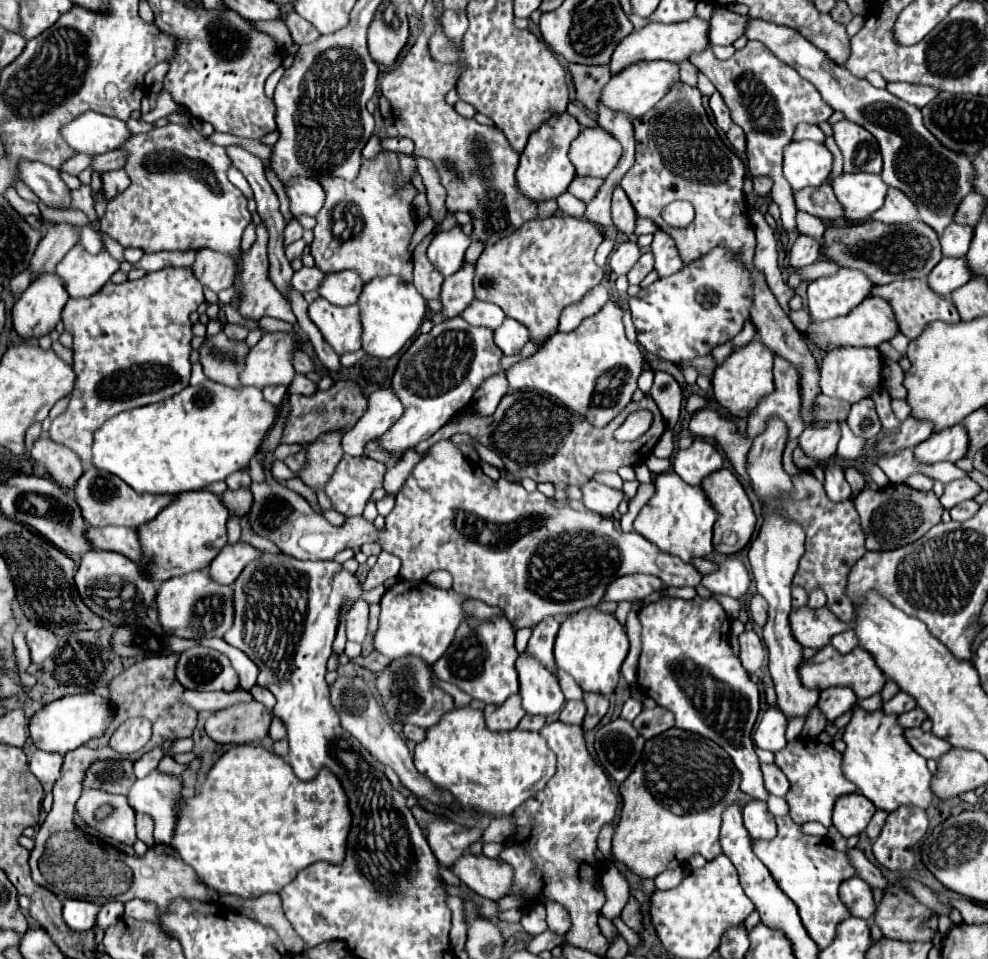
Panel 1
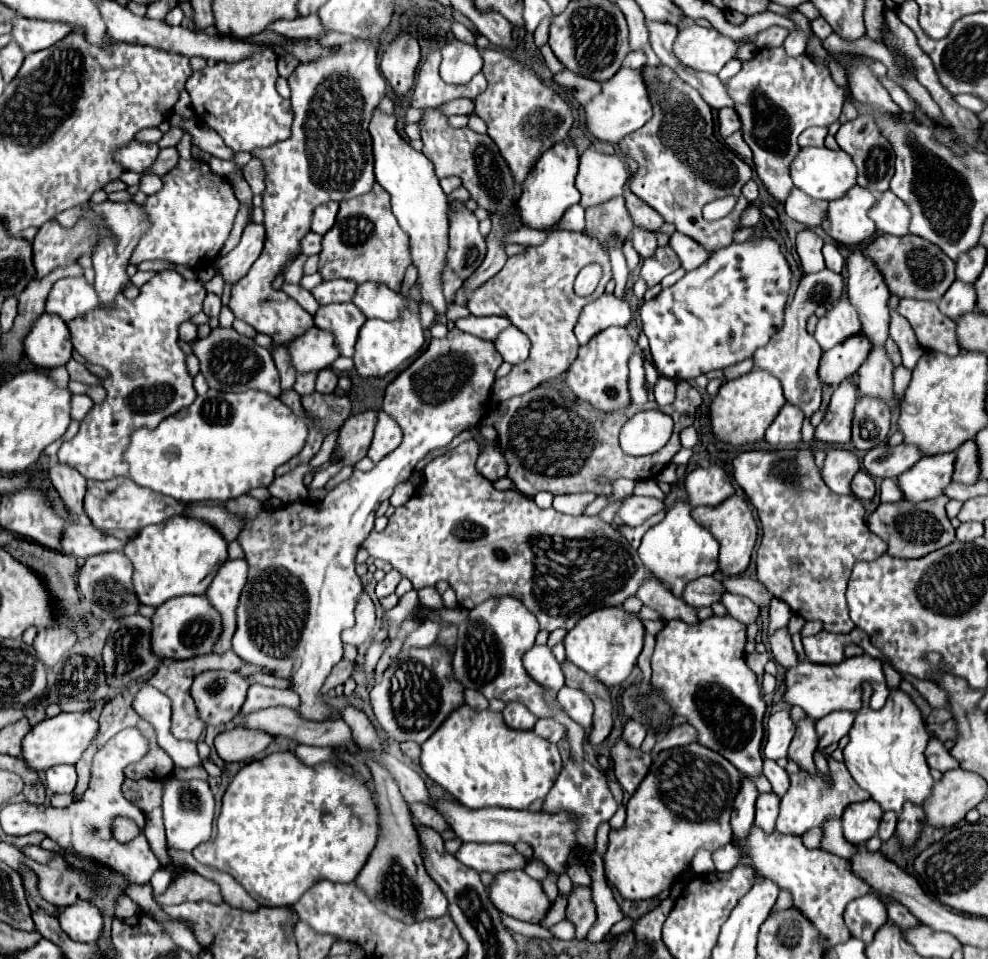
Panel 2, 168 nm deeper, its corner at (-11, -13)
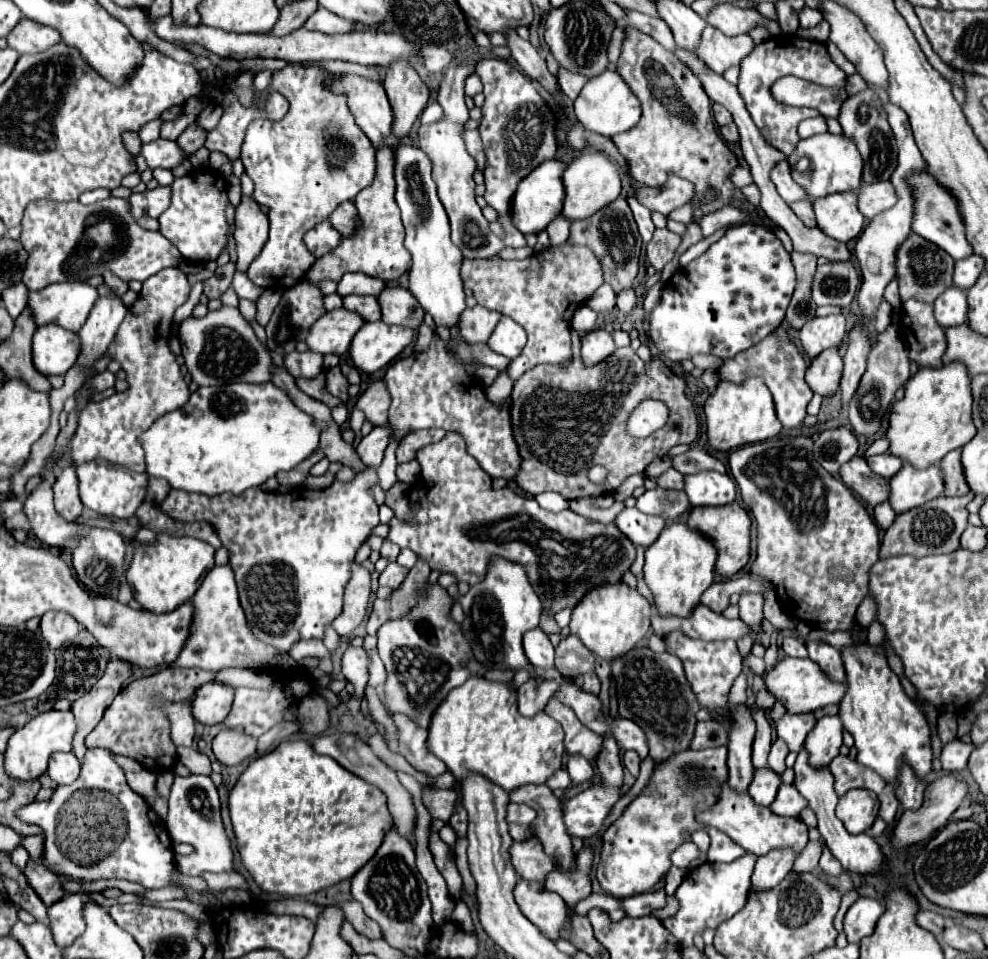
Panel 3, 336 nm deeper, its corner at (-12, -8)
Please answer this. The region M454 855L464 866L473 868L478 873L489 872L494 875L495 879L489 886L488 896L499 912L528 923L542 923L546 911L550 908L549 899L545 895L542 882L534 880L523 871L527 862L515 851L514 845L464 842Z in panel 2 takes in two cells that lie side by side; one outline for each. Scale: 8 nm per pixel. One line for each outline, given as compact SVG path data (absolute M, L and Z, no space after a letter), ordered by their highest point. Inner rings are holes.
M464 842L454 855L464 866L492 875L505 870L523 869L527 863L515 851L514 845L505 843Z
M523 869L498 872L494 878L488 896L499 912L528 923L542 923L550 908L542 882L528 876Z

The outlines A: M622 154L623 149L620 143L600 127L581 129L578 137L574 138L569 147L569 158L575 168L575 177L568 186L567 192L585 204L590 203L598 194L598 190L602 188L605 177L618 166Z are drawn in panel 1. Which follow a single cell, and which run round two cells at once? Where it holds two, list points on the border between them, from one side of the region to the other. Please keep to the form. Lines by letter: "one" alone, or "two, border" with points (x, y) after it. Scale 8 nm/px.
A: two, border (575, 176), (590, 177), (604, 179)

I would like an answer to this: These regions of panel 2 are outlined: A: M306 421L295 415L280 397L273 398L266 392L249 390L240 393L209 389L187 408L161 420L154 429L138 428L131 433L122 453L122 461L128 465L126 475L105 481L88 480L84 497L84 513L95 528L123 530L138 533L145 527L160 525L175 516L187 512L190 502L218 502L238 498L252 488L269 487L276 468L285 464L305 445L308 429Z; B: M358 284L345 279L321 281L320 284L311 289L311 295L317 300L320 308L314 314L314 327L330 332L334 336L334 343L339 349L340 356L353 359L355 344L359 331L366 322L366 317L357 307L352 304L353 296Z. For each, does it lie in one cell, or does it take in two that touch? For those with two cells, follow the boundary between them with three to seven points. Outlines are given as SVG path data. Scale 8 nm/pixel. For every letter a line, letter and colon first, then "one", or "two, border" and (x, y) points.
A: two, border (126, 474), (138, 485), (148, 487), (161, 494), (169, 495), (185, 502)
B: two, border (351, 301), (333, 302), (320, 306)

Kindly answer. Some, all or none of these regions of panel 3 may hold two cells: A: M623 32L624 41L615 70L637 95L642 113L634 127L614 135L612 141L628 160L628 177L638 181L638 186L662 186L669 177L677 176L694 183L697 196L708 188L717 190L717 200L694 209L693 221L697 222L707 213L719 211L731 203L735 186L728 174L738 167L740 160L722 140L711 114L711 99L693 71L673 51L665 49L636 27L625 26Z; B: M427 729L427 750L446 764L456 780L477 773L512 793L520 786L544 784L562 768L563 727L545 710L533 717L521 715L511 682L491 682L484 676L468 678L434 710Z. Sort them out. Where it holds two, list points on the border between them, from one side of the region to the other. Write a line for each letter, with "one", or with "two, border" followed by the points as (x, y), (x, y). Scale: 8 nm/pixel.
A: one
B: one

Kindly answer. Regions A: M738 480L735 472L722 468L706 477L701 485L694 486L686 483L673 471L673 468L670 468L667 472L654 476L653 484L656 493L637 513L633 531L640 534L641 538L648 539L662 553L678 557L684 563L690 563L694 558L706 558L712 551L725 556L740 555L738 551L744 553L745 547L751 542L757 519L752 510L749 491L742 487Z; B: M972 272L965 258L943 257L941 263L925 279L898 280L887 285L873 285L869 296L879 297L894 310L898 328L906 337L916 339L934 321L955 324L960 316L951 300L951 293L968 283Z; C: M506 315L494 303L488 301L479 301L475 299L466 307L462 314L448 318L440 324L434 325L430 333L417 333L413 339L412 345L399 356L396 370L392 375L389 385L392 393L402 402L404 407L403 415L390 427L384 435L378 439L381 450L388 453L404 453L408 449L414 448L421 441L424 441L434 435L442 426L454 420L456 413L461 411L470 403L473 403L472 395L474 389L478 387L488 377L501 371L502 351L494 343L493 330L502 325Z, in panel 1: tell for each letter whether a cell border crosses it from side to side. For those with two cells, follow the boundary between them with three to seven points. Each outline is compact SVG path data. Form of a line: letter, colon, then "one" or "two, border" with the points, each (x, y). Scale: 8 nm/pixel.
A: two, border (701, 485), (700, 488), (703, 495), (716, 512), (711, 538), (712, 546), (715, 550)
B: two, border (927, 278), (927, 284), (932, 290), (942, 296), (950, 296)
C: two, border (458, 316), (469, 324), (486, 326), (492, 330)

